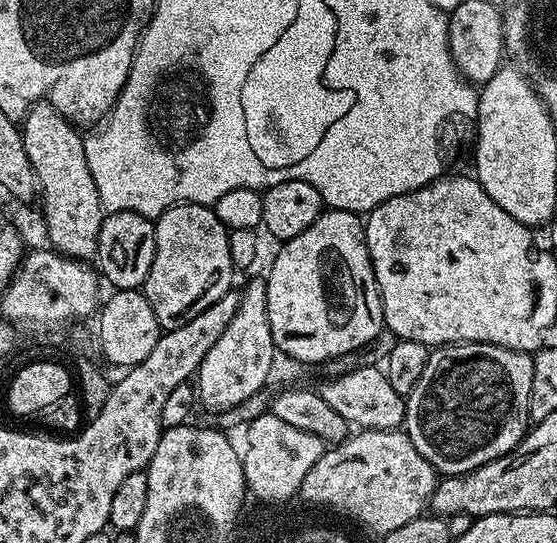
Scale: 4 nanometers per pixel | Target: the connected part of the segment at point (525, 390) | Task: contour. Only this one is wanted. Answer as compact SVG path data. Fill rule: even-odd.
M457 341L454 345L439 345L430 352L427 359L427 367L423 367L423 375L419 375L419 383L405 398L405 424L403 432L409 436L411 443L415 443L415 451L431 463L431 467L441 475L459 475L460 473L470 473L483 463L491 463L491 459L499 459L503 455L511 452L517 444L525 438L525 434L531 428L529 420L529 400L531 399L531 375L533 374L533 359L528 353L520 353L517 349L499 347L491 343L475 343L474 341Z

